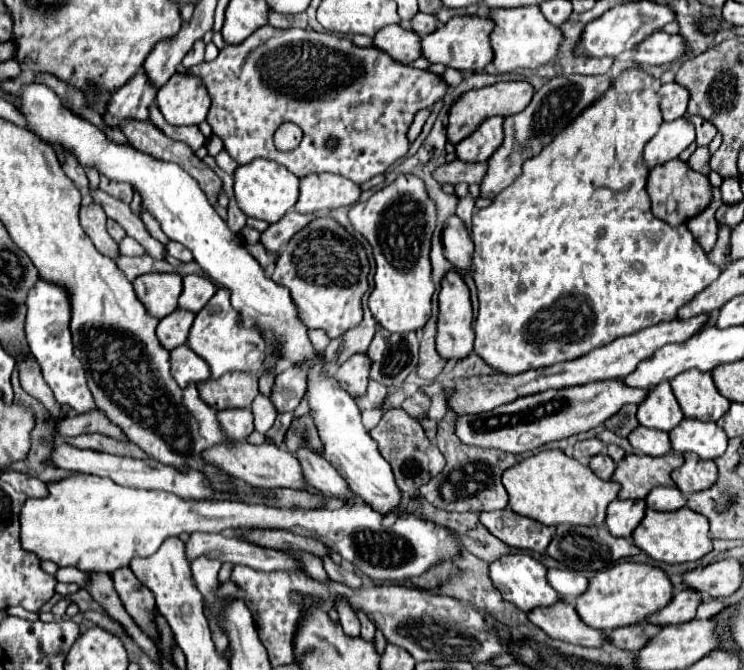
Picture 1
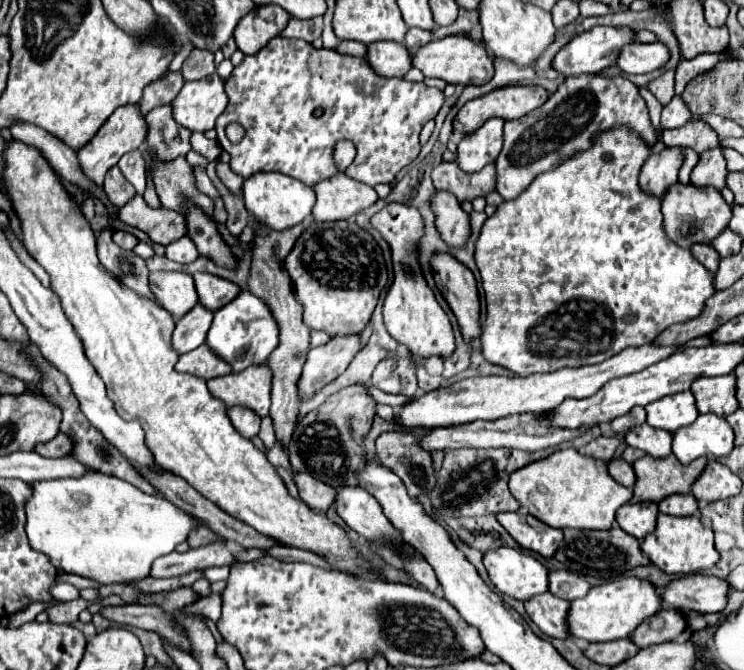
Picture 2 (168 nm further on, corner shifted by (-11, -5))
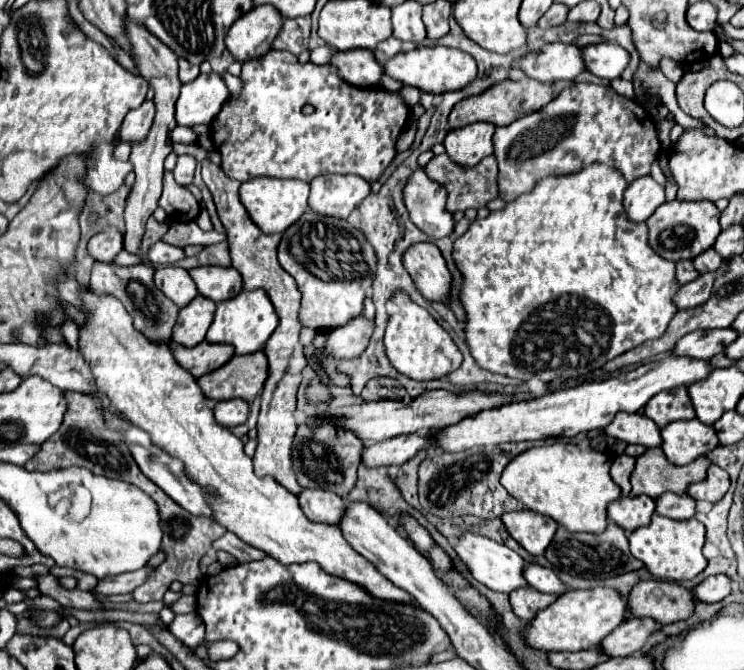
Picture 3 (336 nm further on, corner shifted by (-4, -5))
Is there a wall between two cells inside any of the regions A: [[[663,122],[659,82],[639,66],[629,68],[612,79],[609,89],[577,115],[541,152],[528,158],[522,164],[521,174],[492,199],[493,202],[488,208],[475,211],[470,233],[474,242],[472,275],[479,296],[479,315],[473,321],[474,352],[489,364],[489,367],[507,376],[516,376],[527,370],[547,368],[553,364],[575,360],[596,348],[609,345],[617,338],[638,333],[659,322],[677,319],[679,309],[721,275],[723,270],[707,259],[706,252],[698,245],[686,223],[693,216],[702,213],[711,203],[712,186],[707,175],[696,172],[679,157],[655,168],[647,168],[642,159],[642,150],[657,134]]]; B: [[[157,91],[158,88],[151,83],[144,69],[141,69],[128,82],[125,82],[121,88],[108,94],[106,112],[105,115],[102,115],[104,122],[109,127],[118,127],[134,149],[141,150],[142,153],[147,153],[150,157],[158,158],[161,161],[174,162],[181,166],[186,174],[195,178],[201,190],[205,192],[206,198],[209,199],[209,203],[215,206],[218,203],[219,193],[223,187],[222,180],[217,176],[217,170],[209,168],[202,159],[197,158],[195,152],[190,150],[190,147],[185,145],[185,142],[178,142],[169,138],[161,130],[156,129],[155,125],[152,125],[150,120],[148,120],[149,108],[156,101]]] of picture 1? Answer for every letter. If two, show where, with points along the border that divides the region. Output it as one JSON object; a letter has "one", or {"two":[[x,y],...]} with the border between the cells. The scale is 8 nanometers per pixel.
{"A":{"two":[[649,168],[645,180],[645,190],[652,213],[673,226],[685,223]]},"B":{"two":[[147,119],[126,117],[118,126]]}}

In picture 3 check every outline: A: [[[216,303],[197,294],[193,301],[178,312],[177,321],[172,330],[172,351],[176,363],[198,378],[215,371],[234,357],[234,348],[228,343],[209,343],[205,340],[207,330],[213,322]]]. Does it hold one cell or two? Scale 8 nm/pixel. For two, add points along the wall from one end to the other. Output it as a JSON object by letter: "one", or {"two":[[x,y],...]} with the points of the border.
{"A":{"two":[[204,340],[193,346],[173,345]]}}

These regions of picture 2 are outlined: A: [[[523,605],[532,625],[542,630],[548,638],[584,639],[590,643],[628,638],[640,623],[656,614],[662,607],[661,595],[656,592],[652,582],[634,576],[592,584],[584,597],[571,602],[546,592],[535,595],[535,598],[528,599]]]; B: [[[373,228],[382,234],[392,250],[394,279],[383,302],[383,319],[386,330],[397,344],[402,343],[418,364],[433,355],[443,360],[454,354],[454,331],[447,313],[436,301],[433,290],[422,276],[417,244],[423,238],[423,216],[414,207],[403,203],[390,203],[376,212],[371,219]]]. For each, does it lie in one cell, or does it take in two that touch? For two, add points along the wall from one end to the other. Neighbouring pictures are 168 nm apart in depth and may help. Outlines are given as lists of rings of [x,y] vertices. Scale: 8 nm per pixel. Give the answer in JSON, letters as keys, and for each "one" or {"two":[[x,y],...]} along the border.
{"A":{"two":[[570,602],[566,616],[569,637]]},"B":"one"}

